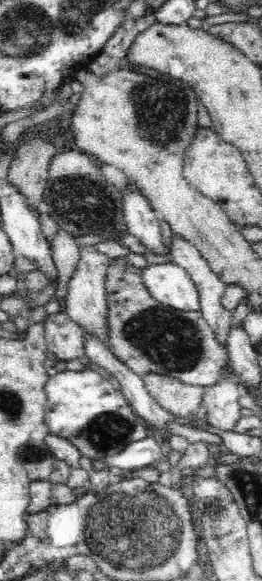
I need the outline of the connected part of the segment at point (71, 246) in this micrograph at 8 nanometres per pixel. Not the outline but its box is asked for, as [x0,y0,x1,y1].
[50,229,81,301]

